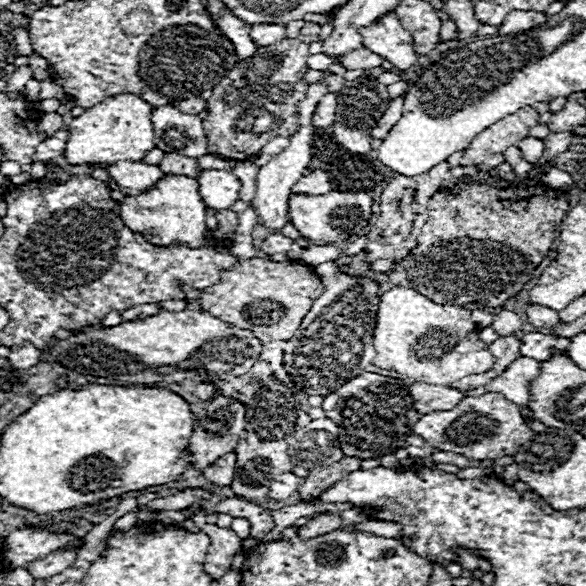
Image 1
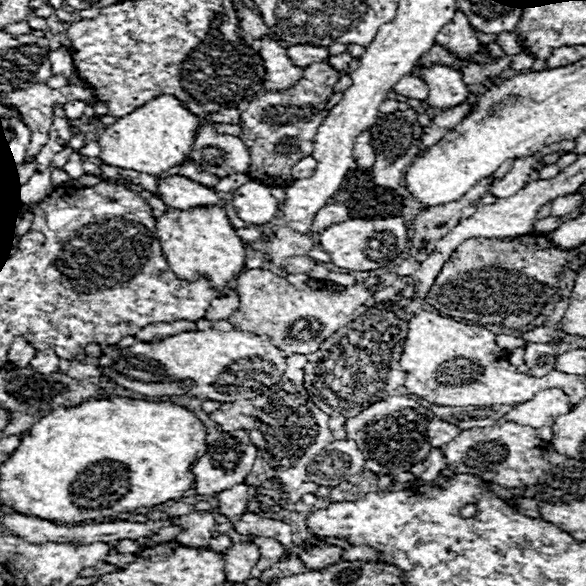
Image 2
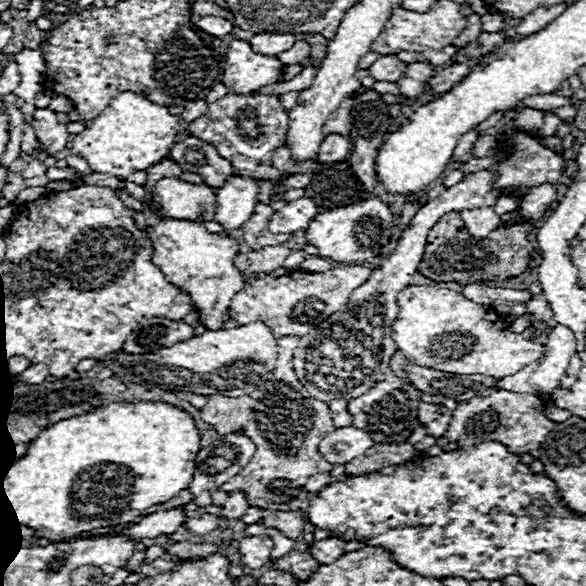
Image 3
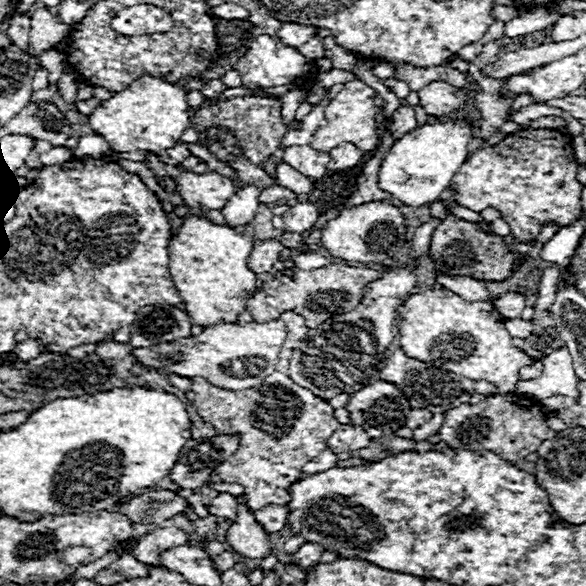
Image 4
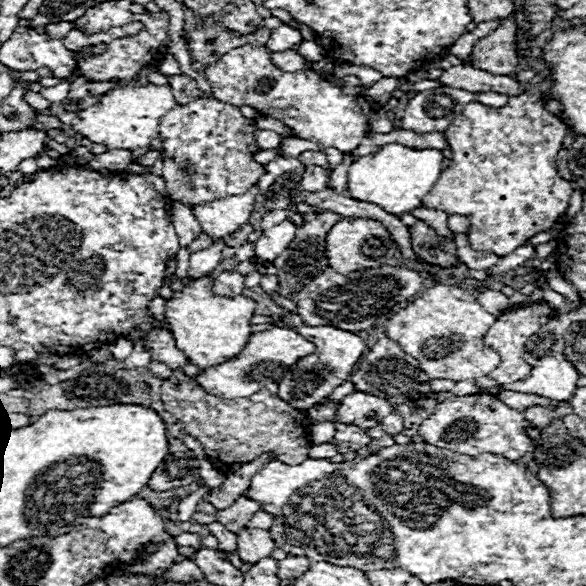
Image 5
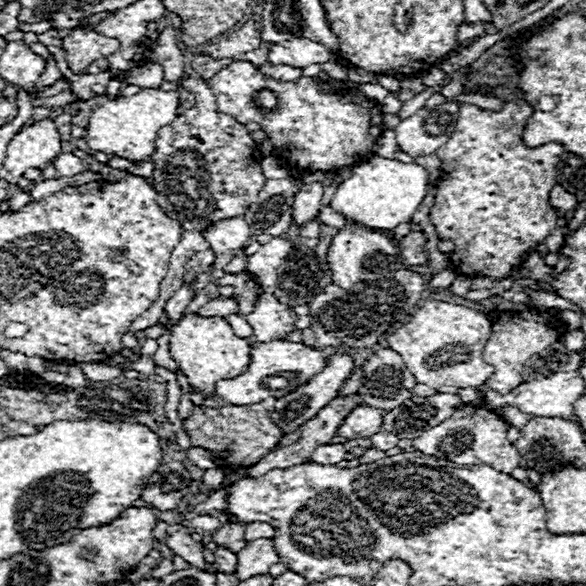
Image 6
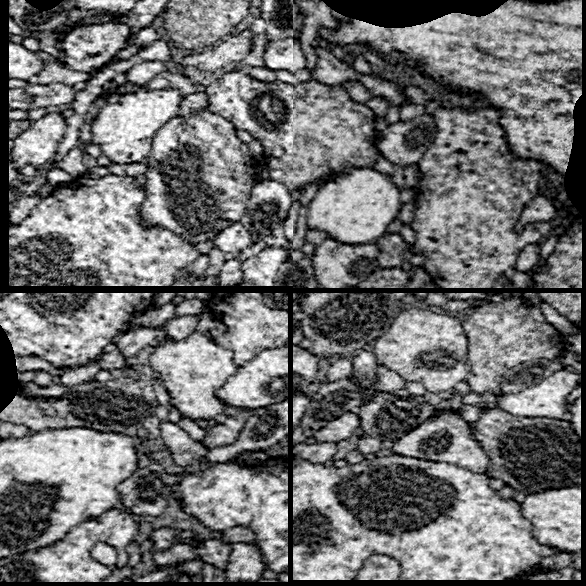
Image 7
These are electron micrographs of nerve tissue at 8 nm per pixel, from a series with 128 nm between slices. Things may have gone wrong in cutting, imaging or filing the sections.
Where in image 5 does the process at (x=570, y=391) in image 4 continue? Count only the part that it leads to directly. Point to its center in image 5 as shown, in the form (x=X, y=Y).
(x=555, y=378)

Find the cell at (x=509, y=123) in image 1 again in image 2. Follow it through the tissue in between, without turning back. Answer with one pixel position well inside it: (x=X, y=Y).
(x=513, y=182)

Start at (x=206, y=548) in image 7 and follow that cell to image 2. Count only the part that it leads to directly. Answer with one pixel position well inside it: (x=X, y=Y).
(x=299, y=430)

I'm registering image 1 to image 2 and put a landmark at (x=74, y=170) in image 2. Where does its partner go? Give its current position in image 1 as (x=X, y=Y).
(x=42, y=163)

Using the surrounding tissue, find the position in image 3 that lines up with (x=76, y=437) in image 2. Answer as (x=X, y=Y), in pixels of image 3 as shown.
(x=77, y=443)

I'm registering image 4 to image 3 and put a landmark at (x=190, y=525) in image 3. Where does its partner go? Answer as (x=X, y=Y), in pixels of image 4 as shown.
(x=178, y=509)

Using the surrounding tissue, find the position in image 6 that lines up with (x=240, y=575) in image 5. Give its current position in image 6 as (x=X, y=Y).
(x=237, y=585)

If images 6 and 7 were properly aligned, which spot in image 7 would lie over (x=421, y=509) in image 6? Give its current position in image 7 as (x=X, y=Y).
(x=402, y=511)

